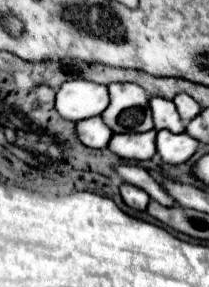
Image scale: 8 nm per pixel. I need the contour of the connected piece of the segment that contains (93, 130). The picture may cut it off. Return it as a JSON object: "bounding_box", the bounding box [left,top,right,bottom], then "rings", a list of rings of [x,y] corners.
{"bounding_box":[76,116,112,148],"rings":[[[92,116],[76,122],[78,138],[90,148],[104,148],[112,138],[112,130],[104,124],[102,116]]]}

